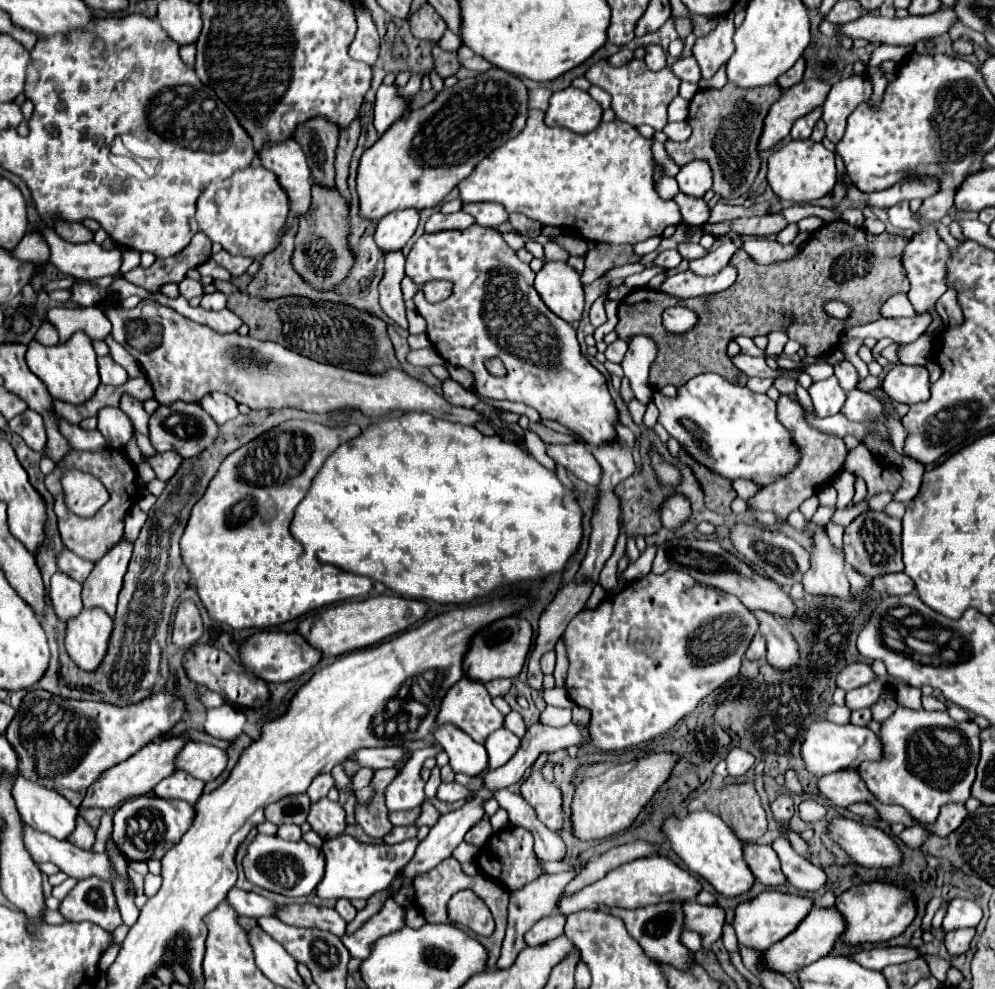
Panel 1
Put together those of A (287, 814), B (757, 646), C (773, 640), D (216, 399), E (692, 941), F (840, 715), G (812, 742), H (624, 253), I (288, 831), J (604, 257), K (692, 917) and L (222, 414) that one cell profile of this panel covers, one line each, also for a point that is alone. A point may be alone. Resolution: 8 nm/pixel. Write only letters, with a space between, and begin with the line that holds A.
A
B
C
D L
E
F
G
H J
I
K

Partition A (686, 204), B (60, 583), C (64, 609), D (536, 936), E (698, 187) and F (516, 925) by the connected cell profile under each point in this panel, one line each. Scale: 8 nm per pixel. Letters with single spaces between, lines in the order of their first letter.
A
B C
D
E
F

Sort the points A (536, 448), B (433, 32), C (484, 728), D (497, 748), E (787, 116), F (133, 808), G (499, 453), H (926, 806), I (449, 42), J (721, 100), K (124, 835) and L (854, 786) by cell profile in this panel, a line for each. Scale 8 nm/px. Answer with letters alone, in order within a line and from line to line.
A
B
C
D
E
F K
G
H
I
J
L

